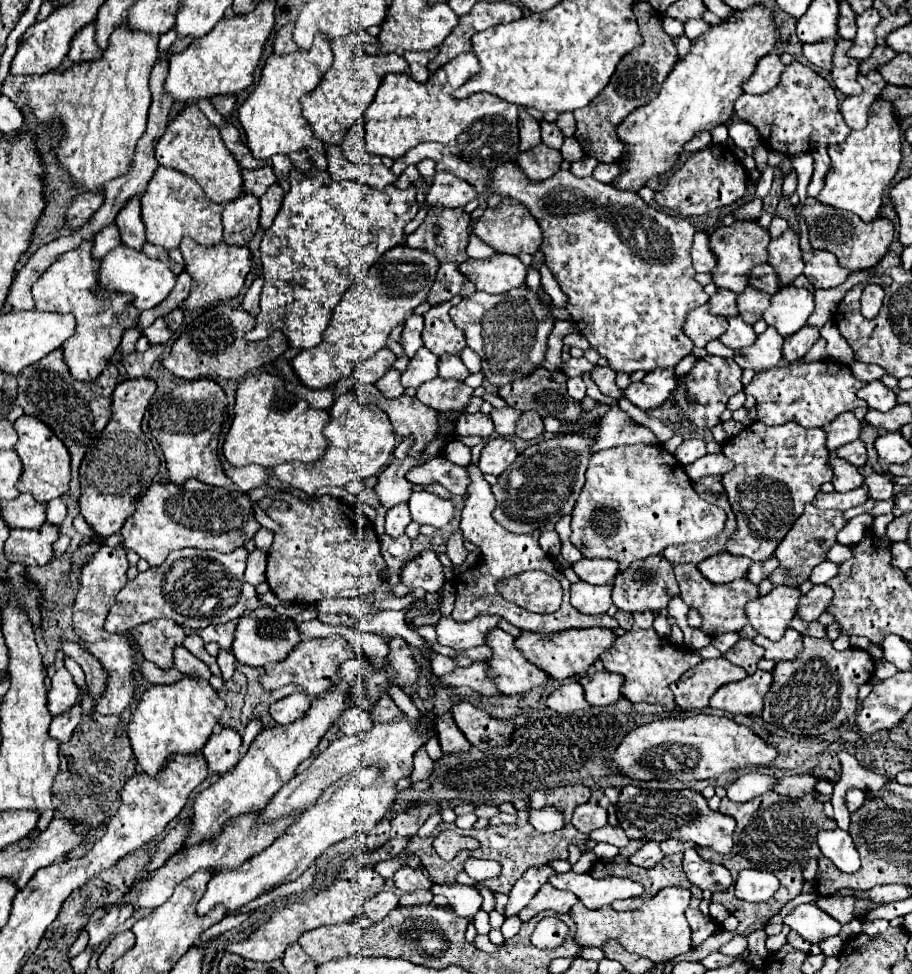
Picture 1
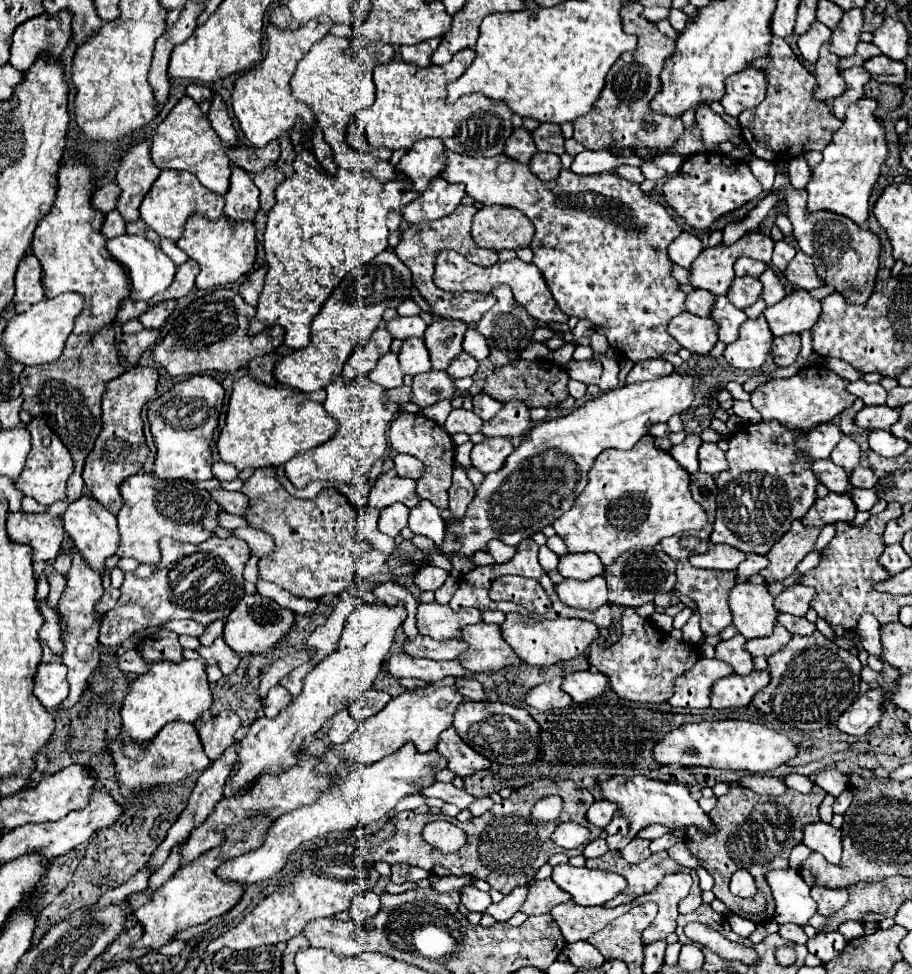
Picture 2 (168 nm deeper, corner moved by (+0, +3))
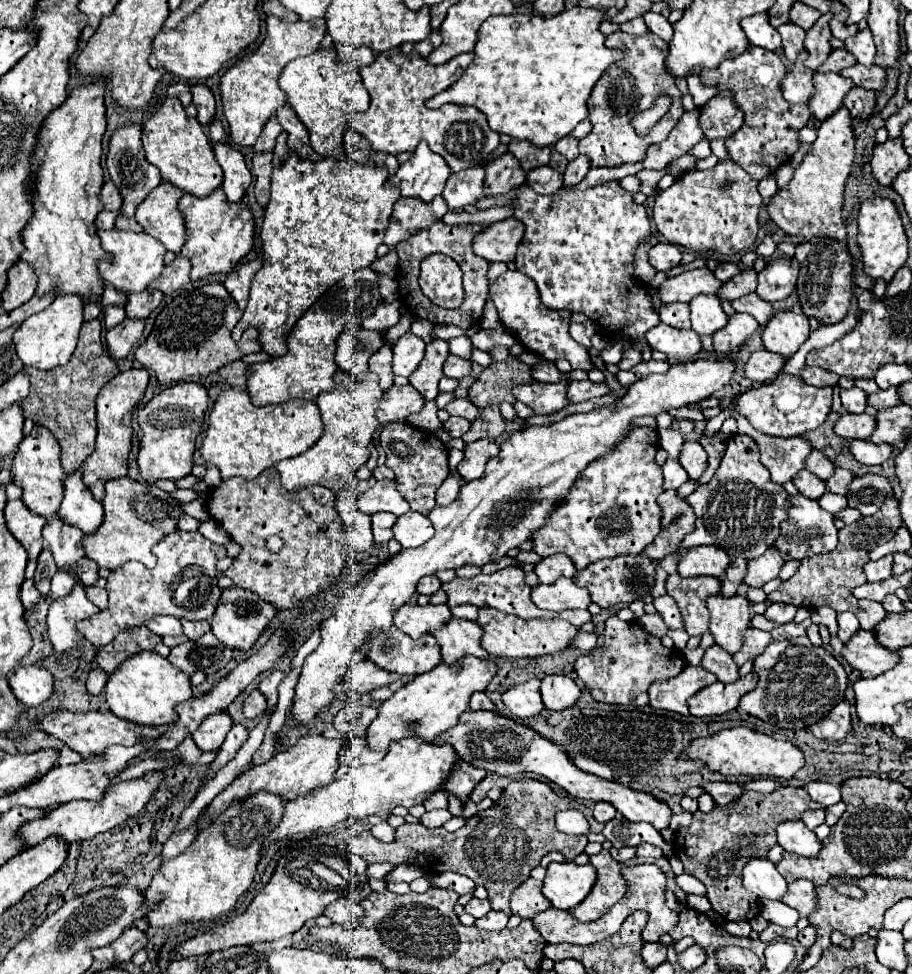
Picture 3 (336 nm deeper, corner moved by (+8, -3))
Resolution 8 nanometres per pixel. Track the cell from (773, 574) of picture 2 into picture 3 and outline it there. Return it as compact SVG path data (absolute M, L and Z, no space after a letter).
M770 547L758 559L748 561L748 573L744 577L744 583L748 583L750 587L764 587L768 581L778 577L784 563L786 561L780 559L780 553L776 551L776 547Z

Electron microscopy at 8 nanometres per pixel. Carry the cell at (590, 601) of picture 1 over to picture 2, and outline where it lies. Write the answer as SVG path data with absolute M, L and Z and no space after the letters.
M602 575L592 577L588 581L568 581L564 579L562 583L554 585L554 591L558 593L560 601L570 607L578 609L598 609L604 605L608 599L608 589L606 581Z

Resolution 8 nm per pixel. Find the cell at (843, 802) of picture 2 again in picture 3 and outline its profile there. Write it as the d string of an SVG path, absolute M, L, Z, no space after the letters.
M842 801L836 803L836 805L826 807L826 825L834 825L840 819L840 815L844 813L844 809L846 809L846 805Z

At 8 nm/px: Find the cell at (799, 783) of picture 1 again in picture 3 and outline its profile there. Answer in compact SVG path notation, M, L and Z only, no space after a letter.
M704 783L702 785L712 797L716 803L724 805L724 803L730 803L732 799L740 797L744 793L744 787L740 783Z

